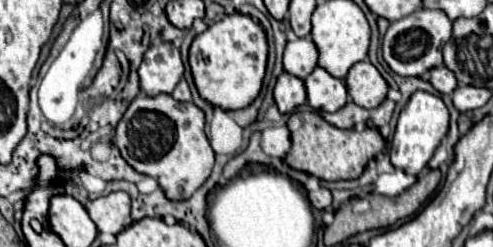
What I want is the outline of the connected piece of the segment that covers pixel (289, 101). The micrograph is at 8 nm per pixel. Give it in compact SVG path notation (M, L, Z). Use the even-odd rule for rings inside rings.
M281 73L275 85L275 103L279 111L291 113L295 107L303 105L305 101L307 101L305 83L291 73Z

